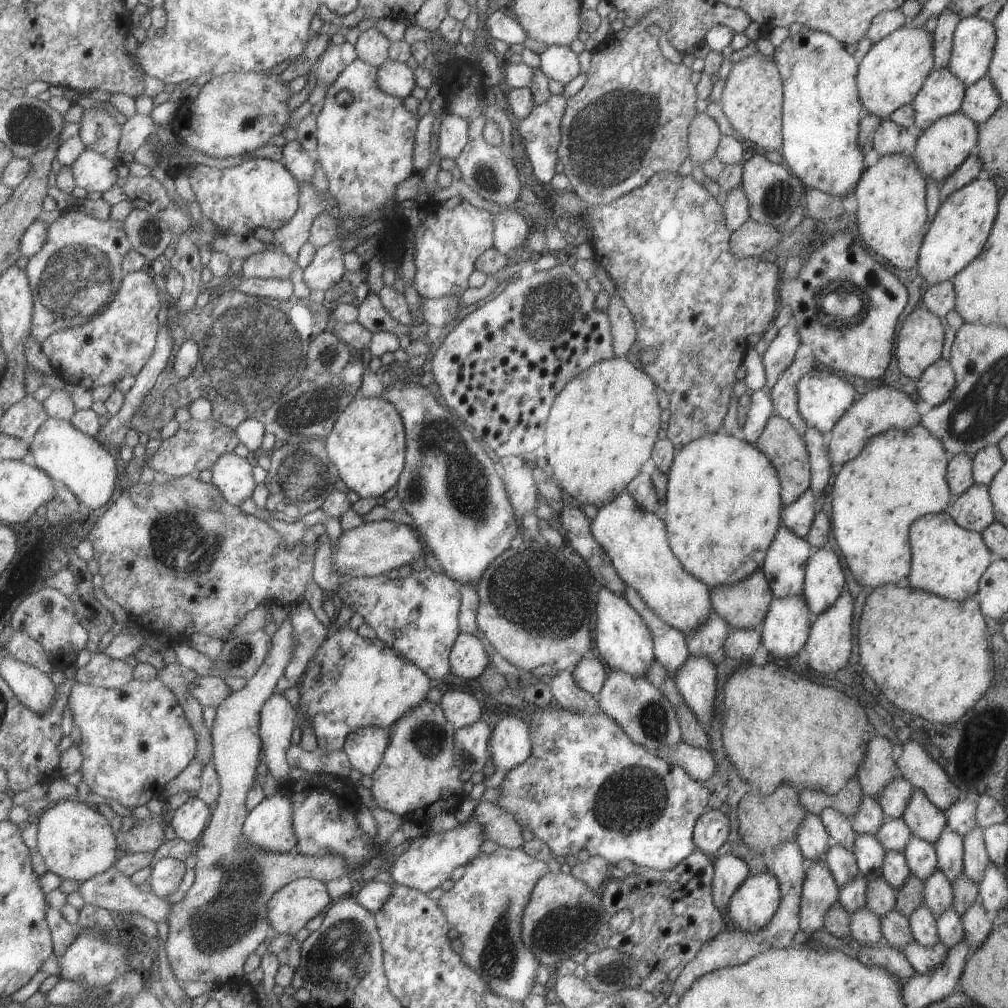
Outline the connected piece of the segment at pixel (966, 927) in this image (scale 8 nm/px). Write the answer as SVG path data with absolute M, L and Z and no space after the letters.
M976 899L961 914L962 930L970 952L975 950L975 948L979 948L983 944L983 940L987 938L987 934L991 932L991 923L987 920L985 913L986 911L983 908L983 904L981 904L981 900Z

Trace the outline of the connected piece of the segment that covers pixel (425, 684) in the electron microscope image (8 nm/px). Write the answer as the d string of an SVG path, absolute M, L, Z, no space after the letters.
M346 625L325 638L323 644L315 650L313 658L305 664L301 678L302 683L297 680L294 685L299 691L299 700L294 710L298 717L302 716L302 720L311 724L317 747L327 752L342 750L347 734L357 728L375 726L389 729L411 708L421 706L421 702L427 700L426 695L435 684L417 666L384 646L379 638L361 638L356 630L347 628Z

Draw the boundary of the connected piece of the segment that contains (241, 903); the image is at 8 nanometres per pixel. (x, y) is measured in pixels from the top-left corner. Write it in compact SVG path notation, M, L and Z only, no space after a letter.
M285 617L276 632L271 636L270 653L258 672L248 680L246 688L231 694L217 710L217 717L212 726L214 743L213 758L219 774L222 787L218 805L212 813L210 824L199 840L196 852L196 880L190 890L187 890L187 898L181 904L171 904L171 936L168 937L168 958L173 968L173 975L181 982L220 981L227 983L234 979L244 978L247 960L257 946L264 942L272 932L268 916L270 908L268 902L276 892L289 882L299 878L315 878L319 882L327 883L331 880L351 874L351 868L347 860L343 860L337 854L325 854L325 856L310 856L303 854L290 854L289 852L274 852L261 850L253 846L243 828L251 812L249 810L248 796L251 786L254 785L255 774L262 767L261 741L258 734L259 711L275 692L277 680L283 675L287 662L291 661L293 654L293 636L291 636L290 620Z

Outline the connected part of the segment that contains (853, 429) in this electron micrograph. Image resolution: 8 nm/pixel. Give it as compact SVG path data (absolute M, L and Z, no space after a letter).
M877 388L867 392L841 414L841 418L829 432L829 462L832 470L836 471L845 462L856 458L869 438L883 434L887 430L911 430L911 426L917 424L920 424L920 416L916 403L904 392L895 388Z

